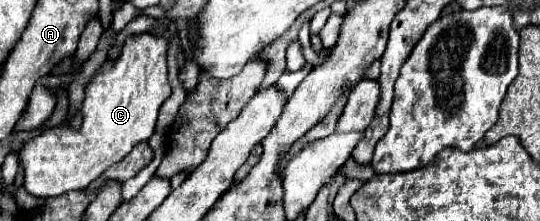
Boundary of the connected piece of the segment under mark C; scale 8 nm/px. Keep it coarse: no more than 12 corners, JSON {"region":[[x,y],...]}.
{"region":[[131,34],[87,82],[81,126],[23,144],[35,198],[83,190],[149,140],[167,40]]}

